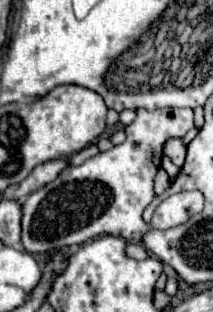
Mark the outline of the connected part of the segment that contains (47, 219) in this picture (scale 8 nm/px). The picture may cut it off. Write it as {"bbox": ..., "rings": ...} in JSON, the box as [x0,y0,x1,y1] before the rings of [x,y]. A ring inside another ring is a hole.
{"bbox":[22,109,192,255],"rings":[[[158,109],[158,111],[136,111],[136,121],[126,127],[126,141],[112,149],[86,159],[82,165],[68,165],[48,185],[30,193],[22,203],[22,247],[28,253],[50,255],[52,251],[82,245],[88,239],[100,235],[124,237],[128,243],[140,243],[148,233],[148,223],[142,219],[142,211],[154,199],[154,175],[162,163],[162,145],[170,137],[184,137],[192,127],[192,109]]]}

